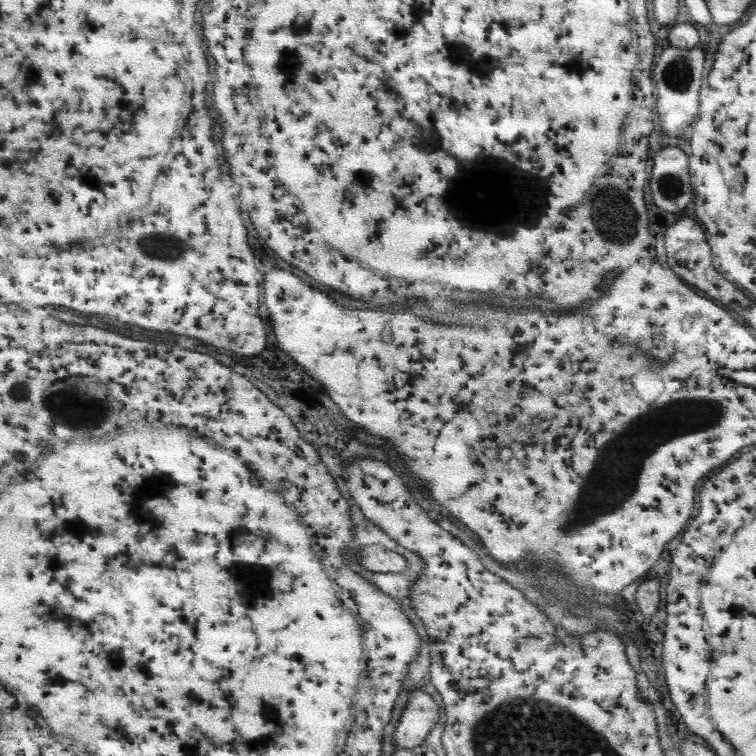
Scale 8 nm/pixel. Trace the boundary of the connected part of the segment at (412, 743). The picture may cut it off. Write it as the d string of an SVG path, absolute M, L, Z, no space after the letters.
M413 690L408 702L401 724L395 729L394 742L401 748L417 748L427 740L435 728L435 718L439 722L441 712L435 700L421 690Z

